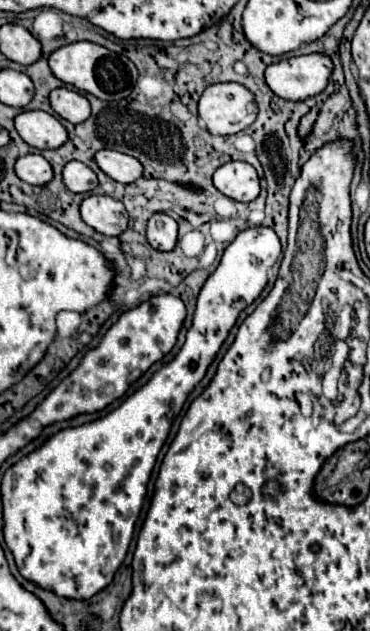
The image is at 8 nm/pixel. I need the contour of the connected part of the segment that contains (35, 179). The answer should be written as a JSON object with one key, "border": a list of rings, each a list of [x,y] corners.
{"border":[[[24,155],[16,161],[16,175],[30,185],[46,185],[52,181],[52,165],[42,155]]]}

